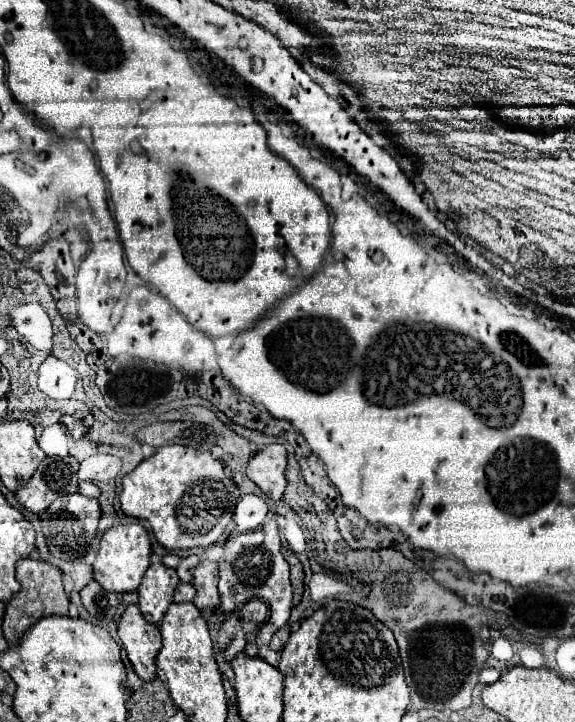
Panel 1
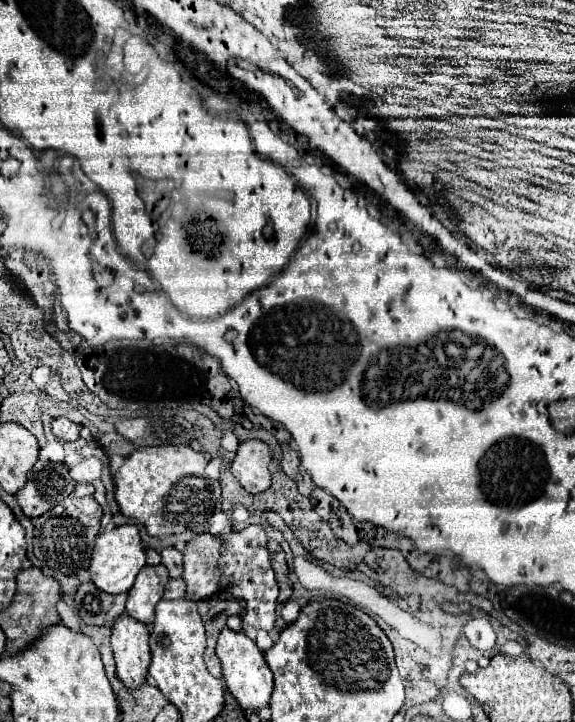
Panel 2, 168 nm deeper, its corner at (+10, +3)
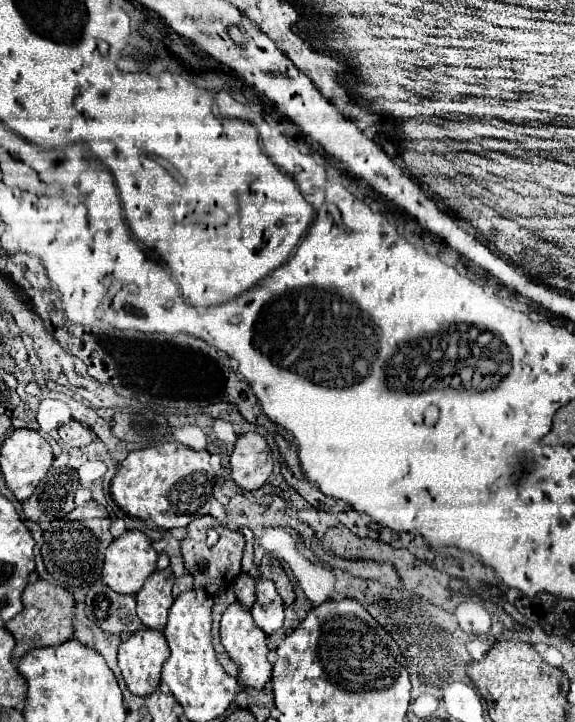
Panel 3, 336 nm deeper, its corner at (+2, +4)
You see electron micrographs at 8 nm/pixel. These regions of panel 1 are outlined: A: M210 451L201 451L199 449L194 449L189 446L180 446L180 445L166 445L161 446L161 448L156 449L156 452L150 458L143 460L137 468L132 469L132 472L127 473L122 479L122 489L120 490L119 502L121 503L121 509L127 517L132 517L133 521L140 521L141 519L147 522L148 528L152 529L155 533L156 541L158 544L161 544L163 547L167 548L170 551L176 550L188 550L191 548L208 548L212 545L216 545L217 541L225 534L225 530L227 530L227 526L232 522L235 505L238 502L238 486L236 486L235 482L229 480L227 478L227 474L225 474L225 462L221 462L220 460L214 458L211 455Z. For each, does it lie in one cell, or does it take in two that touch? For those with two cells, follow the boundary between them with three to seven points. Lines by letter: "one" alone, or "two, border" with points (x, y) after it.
A: one

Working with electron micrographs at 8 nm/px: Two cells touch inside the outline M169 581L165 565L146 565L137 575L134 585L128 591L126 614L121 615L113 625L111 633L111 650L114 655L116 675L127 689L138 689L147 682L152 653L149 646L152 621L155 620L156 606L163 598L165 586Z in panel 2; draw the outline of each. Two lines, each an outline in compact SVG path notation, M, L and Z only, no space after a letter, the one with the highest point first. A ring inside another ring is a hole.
M165 565L143 567L128 591L126 614L136 621L151 626L152 621L155 620L157 603L163 598L168 581L169 574Z
M124 614L116 620L111 633L111 650L114 655L116 675L127 689L138 689L147 682L152 653L149 646L151 627Z

